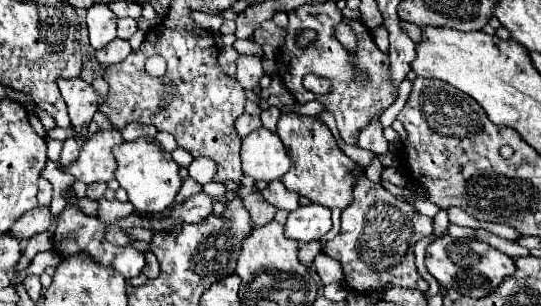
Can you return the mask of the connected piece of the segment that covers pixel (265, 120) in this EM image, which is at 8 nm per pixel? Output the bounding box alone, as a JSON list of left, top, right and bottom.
[260,106,280,132]

